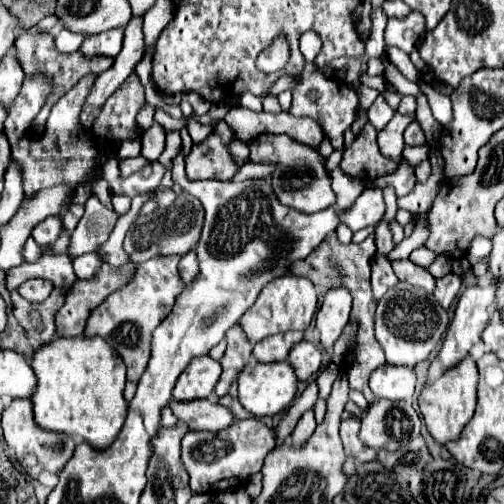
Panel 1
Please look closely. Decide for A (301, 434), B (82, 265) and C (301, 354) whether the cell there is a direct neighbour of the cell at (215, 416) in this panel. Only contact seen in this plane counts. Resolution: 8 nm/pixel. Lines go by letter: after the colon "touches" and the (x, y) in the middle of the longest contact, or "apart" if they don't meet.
A: apart
B: apart
C: apart

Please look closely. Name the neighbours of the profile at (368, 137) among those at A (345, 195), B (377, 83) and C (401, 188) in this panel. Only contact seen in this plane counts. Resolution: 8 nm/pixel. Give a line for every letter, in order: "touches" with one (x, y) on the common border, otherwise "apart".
A: touches (352, 177)
B: apart
C: touches (386, 174)

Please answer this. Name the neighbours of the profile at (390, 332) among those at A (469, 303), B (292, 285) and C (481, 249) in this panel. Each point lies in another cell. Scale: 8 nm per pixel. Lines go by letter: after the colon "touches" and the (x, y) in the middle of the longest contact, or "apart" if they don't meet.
A: touches (443, 336)
B: apart
C: apart

